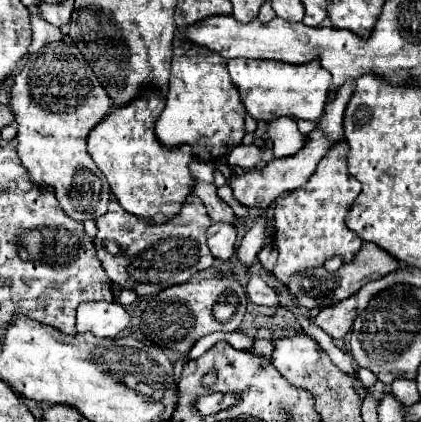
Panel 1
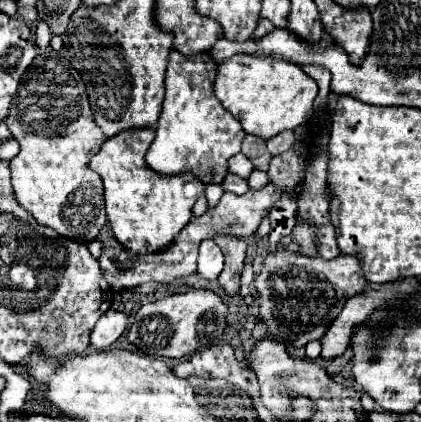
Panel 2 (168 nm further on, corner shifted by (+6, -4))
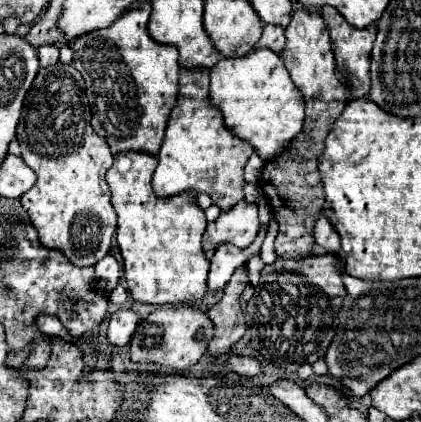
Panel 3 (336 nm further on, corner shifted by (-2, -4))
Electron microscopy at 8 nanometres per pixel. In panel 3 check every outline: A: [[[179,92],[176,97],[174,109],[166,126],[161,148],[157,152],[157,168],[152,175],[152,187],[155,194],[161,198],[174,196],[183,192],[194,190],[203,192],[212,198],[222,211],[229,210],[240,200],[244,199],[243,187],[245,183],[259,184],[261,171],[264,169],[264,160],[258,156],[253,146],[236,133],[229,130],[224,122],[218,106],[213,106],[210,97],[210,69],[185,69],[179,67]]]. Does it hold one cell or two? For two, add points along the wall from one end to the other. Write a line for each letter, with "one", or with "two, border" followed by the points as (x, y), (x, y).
A: two, border (255, 151), (247, 158), (243, 166), (242, 173), (245, 182)

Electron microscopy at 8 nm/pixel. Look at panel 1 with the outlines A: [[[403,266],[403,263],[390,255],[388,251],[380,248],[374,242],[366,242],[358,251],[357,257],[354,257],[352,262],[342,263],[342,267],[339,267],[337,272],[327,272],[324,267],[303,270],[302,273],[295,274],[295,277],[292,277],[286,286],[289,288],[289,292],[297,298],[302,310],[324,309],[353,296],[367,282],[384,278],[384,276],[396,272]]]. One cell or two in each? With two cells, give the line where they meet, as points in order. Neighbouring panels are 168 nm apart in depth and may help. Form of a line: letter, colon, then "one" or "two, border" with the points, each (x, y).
A: one

